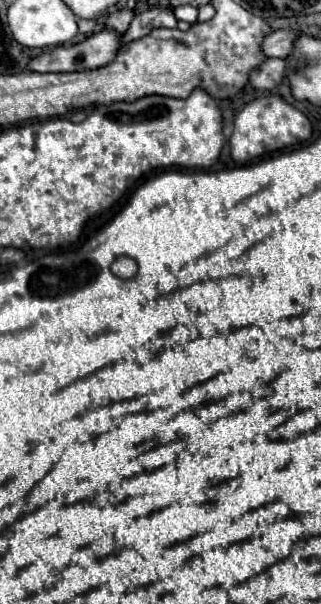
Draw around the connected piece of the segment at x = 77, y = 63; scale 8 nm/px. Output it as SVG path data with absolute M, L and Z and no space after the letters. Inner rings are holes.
M103 30L99 34L93 34L89 38L85 38L79 44L73 46L57 46L51 52L45 52L37 58L33 58L29 62L27 70L35 70L35 72L81 72L81 70L95 70L101 66L107 66L117 52L123 48L125 44L121 42L121 34L117 34L115 30Z

